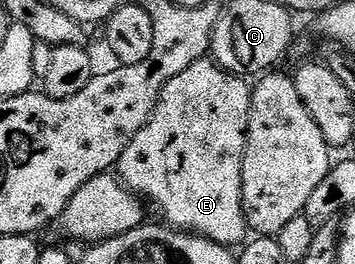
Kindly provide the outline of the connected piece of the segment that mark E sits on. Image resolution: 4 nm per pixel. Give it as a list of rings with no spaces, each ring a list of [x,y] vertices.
[[[209,58],[187,66],[183,74],[167,82],[161,97],[157,99],[151,118],[145,123],[143,130],[139,130],[135,138],[131,138],[127,150],[123,150],[123,154],[117,159],[116,175],[130,192],[144,198],[150,205],[153,203],[165,215],[166,225],[182,232],[191,232],[194,236],[205,236],[216,244],[240,245],[246,239],[245,232],[247,233],[241,171],[252,105],[253,93],[242,77],[225,72]]]

